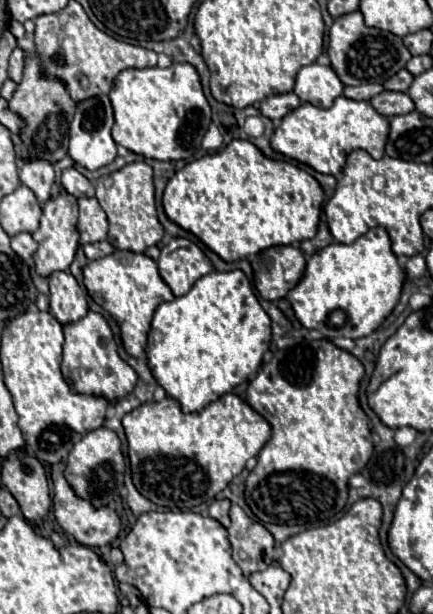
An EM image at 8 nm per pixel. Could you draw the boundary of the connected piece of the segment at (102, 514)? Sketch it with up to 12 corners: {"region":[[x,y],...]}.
{"region":[[55,464],[53,514],[79,544],[101,548],[121,530],[111,508],[77,500]]}

